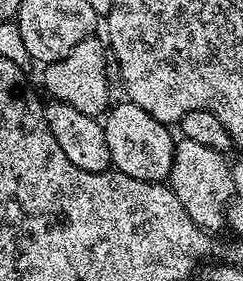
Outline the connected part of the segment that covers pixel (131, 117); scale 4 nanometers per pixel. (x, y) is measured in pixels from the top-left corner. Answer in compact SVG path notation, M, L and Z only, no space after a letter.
M120 101L120 105L112 104L102 118L105 143L109 143L112 166L133 179L166 182L171 176L177 144L176 138L171 138L172 130L153 119L149 111L141 111L141 107L137 107L132 101Z

